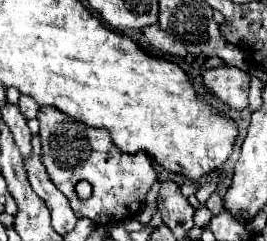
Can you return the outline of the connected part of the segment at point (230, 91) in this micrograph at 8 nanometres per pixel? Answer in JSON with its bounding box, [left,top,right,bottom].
[202,67,250,111]

